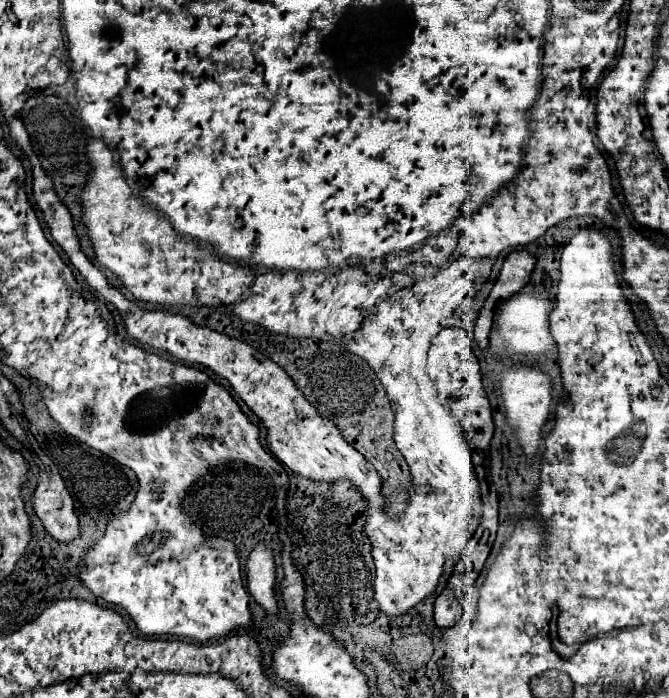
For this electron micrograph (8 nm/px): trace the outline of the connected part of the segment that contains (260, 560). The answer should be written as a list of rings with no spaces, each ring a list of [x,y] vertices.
[[[257,544],[257,548],[249,554],[245,562],[247,572],[247,590],[263,606],[269,614],[279,614],[277,596],[275,596],[275,578],[277,566],[273,558],[273,550],[265,544]]]

